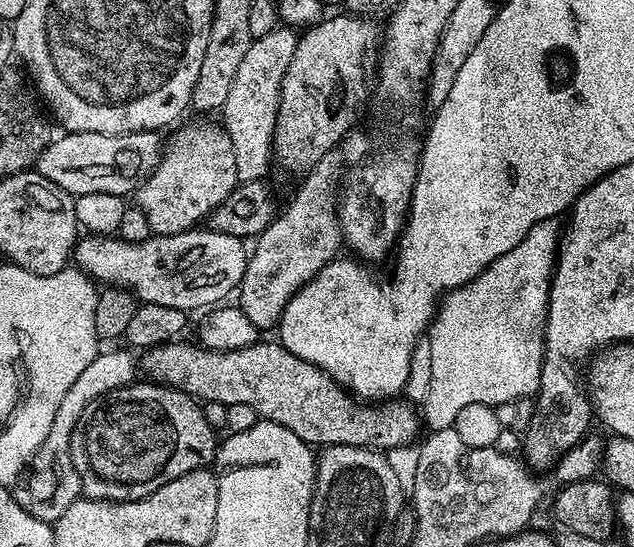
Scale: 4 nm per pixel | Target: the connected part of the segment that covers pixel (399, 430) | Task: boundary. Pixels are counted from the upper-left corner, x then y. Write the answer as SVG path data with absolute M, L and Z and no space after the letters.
M175 340L165 346L154 346L140 358L147 379L183 390L195 400L219 402L226 407L248 404L259 419L275 422L288 432L300 436L311 448L328 446L364 446L385 452L411 445L419 437L420 414L403 400L381 404L363 404L338 386L323 370L292 356L277 341L259 340L251 346L228 352L207 350L201 345L189 346L186 340Z

